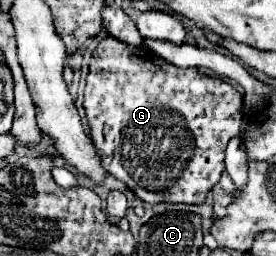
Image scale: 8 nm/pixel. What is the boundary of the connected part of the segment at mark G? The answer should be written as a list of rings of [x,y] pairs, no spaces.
[[[105,37],[93,51],[83,107],[105,169],[149,205],[203,203],[225,171],[225,147],[239,135],[243,119],[243,99],[227,81],[203,75],[199,69],[175,67],[157,57],[145,59],[145,47],[131,47],[113,37]]]

